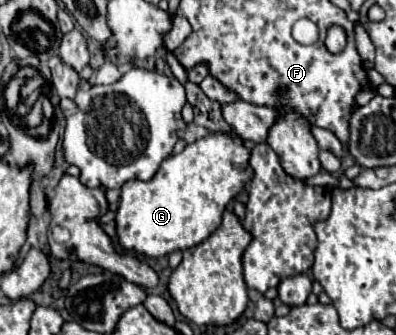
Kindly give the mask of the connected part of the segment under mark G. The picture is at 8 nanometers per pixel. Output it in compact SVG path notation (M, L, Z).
M214 133L186 145L182 153L166 157L150 181L126 181L116 211L120 247L136 249L146 257L162 257L202 243L218 229L230 199L250 181L246 157L250 157L250 149L240 139L234 141L224 133Z

